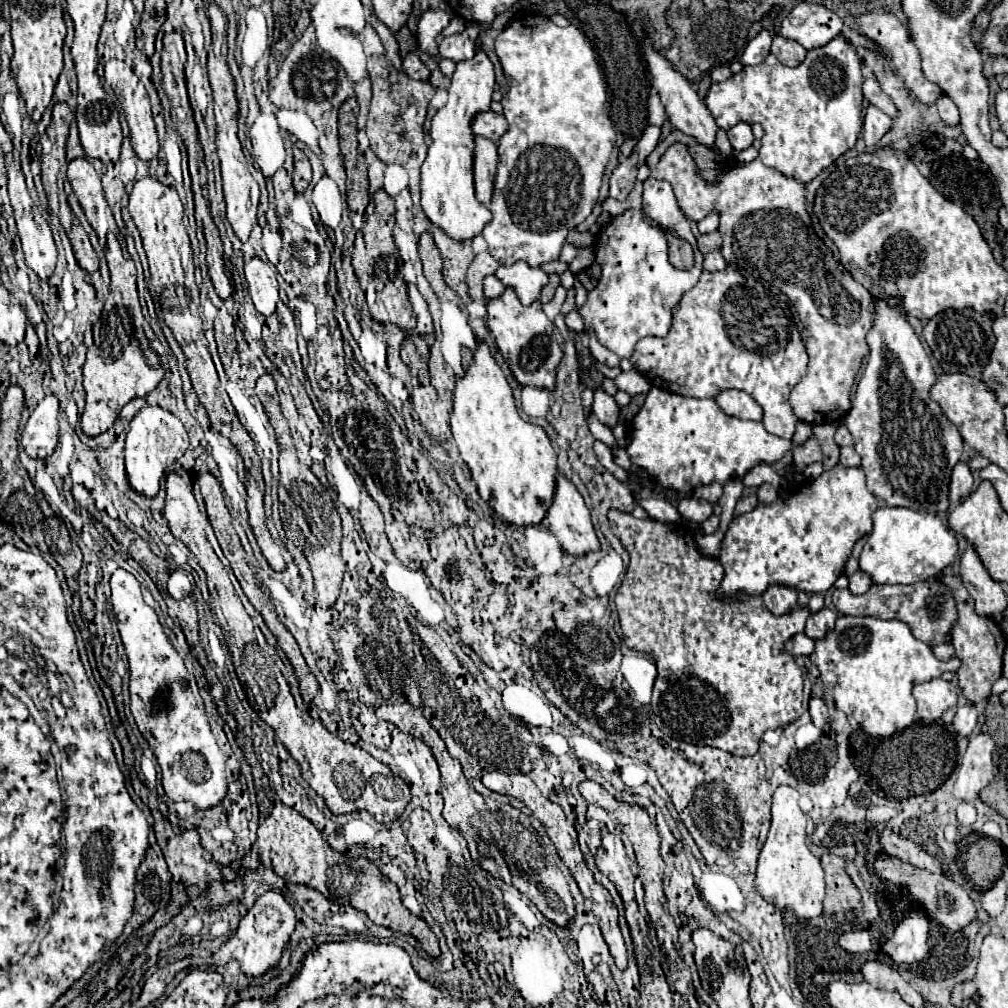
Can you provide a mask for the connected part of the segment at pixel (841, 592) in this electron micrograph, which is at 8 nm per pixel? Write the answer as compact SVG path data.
M943 573L933 579L915 585L871 585L865 595L851 595L847 589L837 589L833 593L833 603L843 615L871 615L879 619L899 619L909 625L911 633L927 643L939 661L949 661L955 657L951 645L951 629L957 623L957 607L951 589L943 583Z

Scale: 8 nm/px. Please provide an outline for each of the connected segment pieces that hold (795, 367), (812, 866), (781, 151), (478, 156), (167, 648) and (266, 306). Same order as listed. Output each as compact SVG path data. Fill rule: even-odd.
M727 267L719 273L703 271L697 285L689 289L675 307L669 333L665 337L643 337L635 347L631 363L643 377L649 379L651 385L685 397L714 398L723 389L741 389L763 407L763 425L769 433L775 433L783 439L791 439L795 433L799 419L793 415L787 399L791 389L807 371L807 351L803 339L791 317L787 297L779 291L773 293L763 285L745 279L733 267ZM735 355L745 359L745 369L731 369L731 359Z
M781 785L773 795L771 813L773 821L769 837L759 855L755 887L765 901L773 903L781 911L789 911L797 919L819 917L823 911L823 897L825 897L823 867L805 841L807 817L799 809L799 793L793 787Z
M837 35L827 45L811 49L797 67L785 67L775 55L767 55L763 63L745 67L723 83L713 83L705 105L717 127L725 131L741 121L761 123L765 135L759 159L767 167L809 183L839 155L855 147L863 127L861 67L855 47L843 35Z
M475 137L473 151L473 179L475 179L475 195L487 205L493 195L493 181L497 175L497 145L487 137Z
M117 569L111 575L111 603L113 603L115 617L117 617L117 627L119 627L125 651L127 651L129 667L131 667L131 683L129 683L131 713L137 721L139 731L143 733L143 737L147 739L147 743L151 745L151 749L159 761L159 767L163 773L161 781L163 781L165 795L171 801L189 801L197 809L211 809L211 807L219 805L223 801L223 797L227 795L227 781L225 781L227 756L223 751L221 753L221 749L217 747L217 741L209 729L209 721L205 715L203 699L199 695L195 677L189 675L189 671L185 669L183 659L173 649L153 607L149 607L143 601L139 581L125 569Z
M253 257L251 261L245 261L243 271L255 309L265 317L273 315L279 301L279 285L271 265L267 261L261 261L259 257Z

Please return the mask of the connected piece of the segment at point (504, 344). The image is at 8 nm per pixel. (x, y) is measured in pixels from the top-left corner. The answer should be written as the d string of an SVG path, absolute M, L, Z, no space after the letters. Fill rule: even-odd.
M507 287L503 295L487 299L487 329L495 337L495 345L505 363L513 371L521 387L541 387L555 391L555 373L563 359L563 349L555 337L555 325L543 313L541 301L523 305L513 287Z

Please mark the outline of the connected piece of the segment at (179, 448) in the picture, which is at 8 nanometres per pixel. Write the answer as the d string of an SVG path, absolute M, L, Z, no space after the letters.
M157 405L143 407L133 417L125 439L125 469L131 489L135 489L145 497L155 497L159 491L161 477L165 475L165 469L171 463L175 463L187 451L187 447L189 447L187 431L175 415Z

